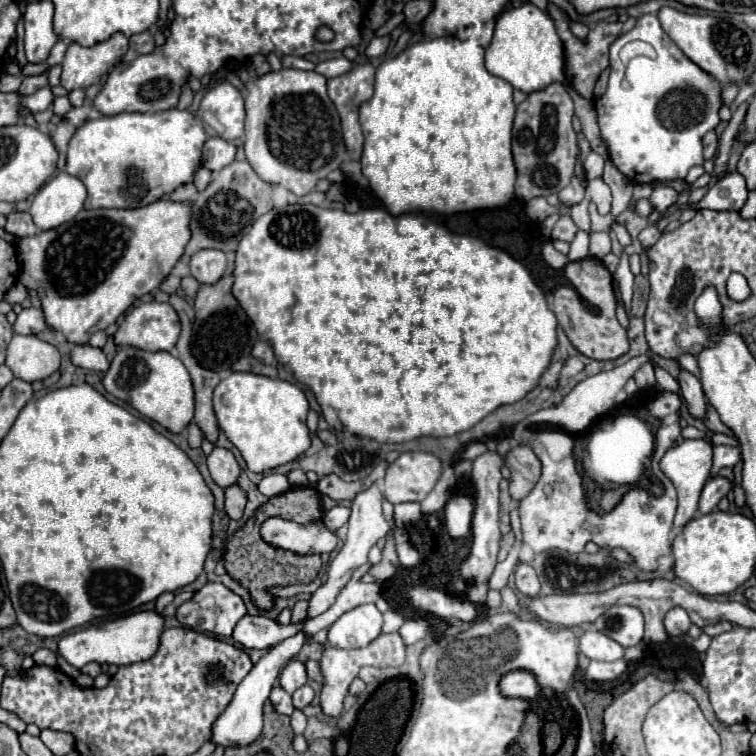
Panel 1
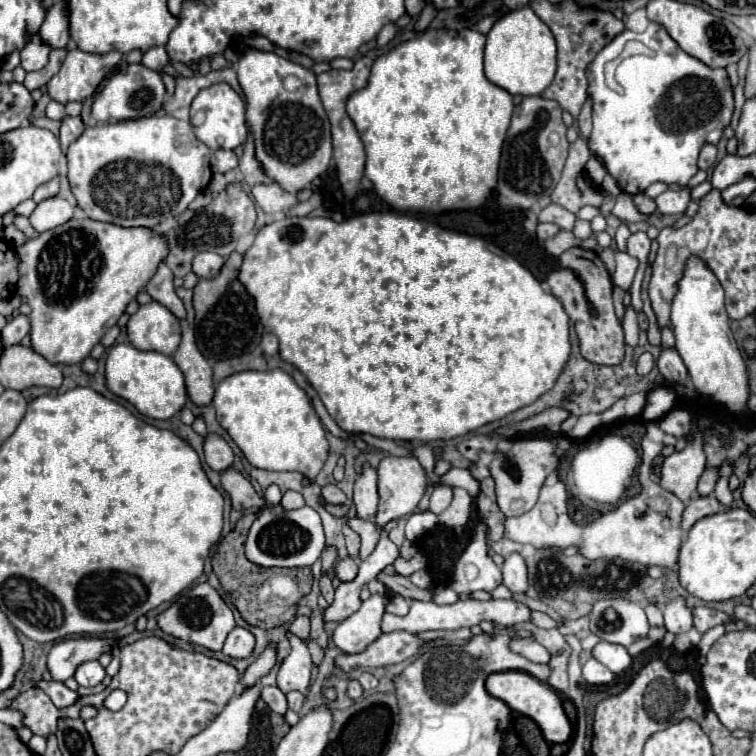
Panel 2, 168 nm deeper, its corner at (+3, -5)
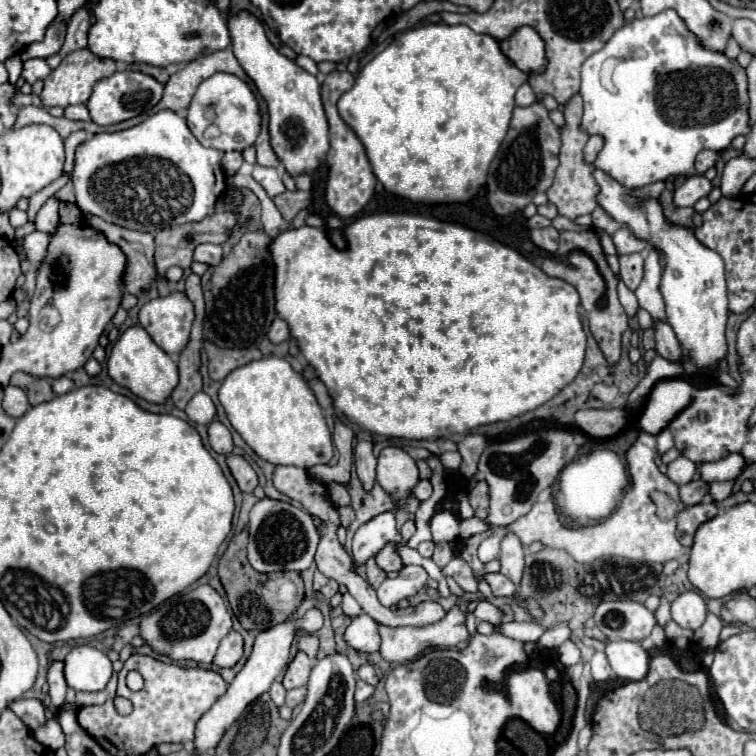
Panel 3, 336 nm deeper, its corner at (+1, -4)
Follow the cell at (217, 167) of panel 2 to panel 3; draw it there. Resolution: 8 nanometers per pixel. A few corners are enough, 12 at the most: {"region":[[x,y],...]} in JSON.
{"region":[[226,152],[222,168],[232,176],[242,166],[242,152]]}

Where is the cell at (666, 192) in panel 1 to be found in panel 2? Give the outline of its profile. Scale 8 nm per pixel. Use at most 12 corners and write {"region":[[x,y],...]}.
{"region":[[690,187],[656,197],[660,213],[680,215],[690,203]]}

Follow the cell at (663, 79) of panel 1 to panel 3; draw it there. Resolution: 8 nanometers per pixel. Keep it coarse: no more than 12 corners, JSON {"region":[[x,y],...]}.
{"region":[[674,10],[582,64],[596,168],[682,186],[750,132],[746,70]]}

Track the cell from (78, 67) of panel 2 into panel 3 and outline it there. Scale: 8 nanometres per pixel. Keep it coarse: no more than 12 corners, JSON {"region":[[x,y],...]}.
{"region":[[90,50],[68,54],[44,78],[44,108],[86,104],[116,62]]}

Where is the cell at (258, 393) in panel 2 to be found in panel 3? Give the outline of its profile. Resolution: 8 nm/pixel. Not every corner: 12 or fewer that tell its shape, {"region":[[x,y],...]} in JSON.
{"region":[[288,360],[232,370],[218,400],[262,460],[330,462],[324,412]]}

